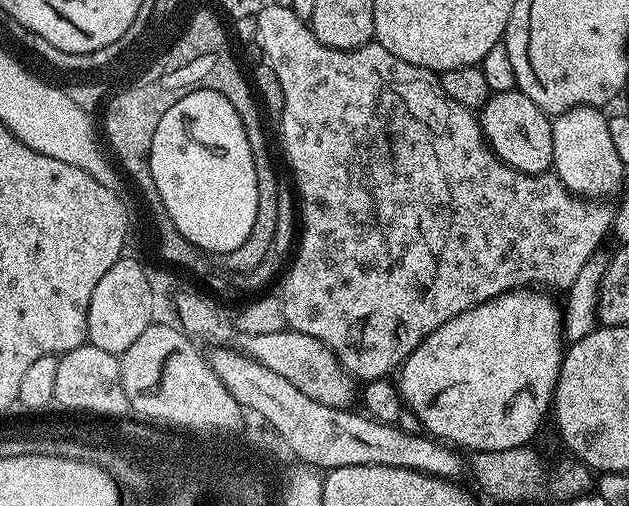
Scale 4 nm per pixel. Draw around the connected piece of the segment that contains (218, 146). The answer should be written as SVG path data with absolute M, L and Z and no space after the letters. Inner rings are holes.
M201 88L189 92L176 101L160 120L153 134L151 147L153 180L160 191L164 209L176 229L200 250L221 257L239 249L252 231L256 221L257 189L256 169L253 167L252 150L248 145L248 133L240 121L240 113L232 109L232 101L220 93Z

